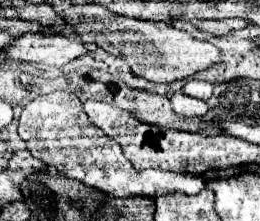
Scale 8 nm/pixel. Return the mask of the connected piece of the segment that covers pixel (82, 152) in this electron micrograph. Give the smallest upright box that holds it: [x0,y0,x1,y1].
[19,91,205,197]

